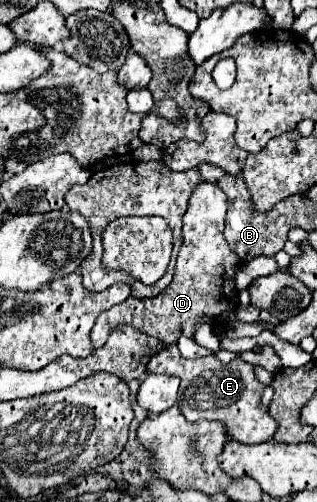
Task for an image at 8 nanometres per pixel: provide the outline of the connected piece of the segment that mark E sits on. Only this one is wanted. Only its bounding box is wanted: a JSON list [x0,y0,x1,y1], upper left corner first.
[146,346,276,444]

